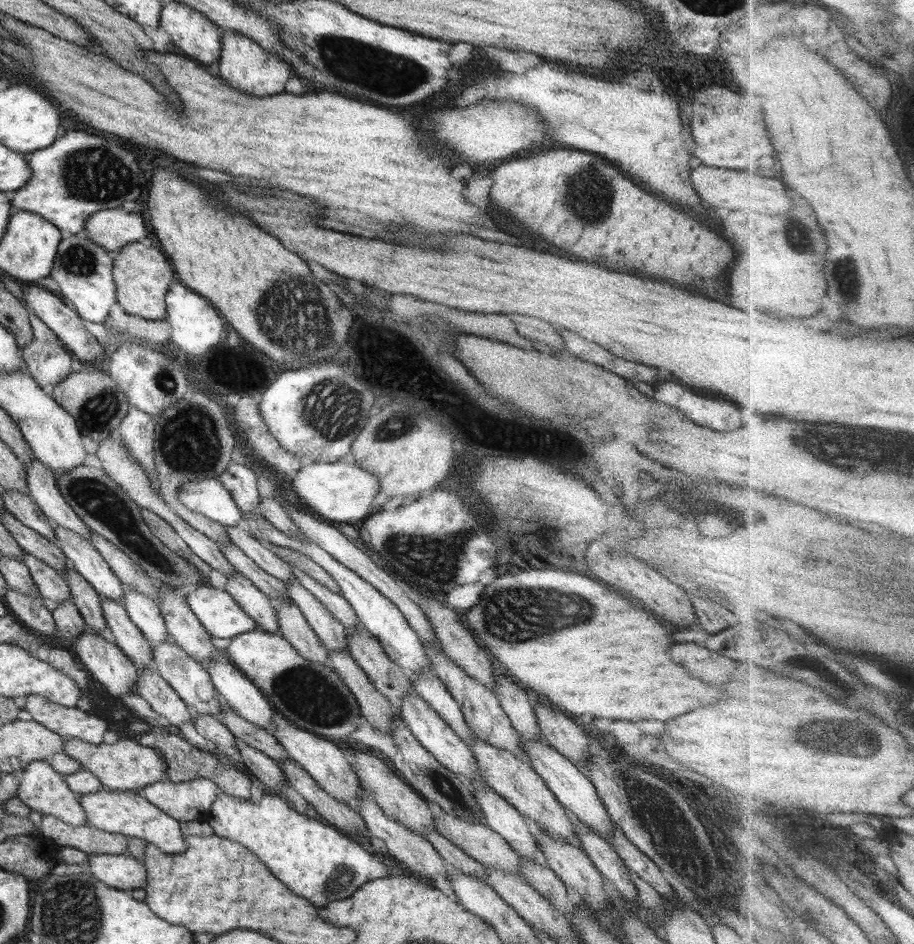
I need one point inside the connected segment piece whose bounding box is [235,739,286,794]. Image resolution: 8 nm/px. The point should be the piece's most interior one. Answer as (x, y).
(268, 771)

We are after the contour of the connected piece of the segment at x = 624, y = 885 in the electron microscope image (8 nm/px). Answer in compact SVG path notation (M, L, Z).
M567 811L567 814L574 824L579 846L588 855L598 872L606 876L620 892L620 896L622 895L632 904L638 898L638 890L622 858L607 840L601 838L590 826L578 819L572 811Z

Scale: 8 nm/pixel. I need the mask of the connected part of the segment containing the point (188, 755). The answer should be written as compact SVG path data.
M176 730L171 733L145 733L140 740L138 740L142 746L148 748L154 748L156 751L163 755L163 759L167 763L166 779L172 782L188 782L189 780L196 780L197 778L208 778L218 787L221 792L226 793L235 799L249 799L250 800L250 788L252 788L252 780L248 773L241 771L236 766L225 766L214 756L215 749L209 749L206 751L198 750L192 746L188 740L186 740Z

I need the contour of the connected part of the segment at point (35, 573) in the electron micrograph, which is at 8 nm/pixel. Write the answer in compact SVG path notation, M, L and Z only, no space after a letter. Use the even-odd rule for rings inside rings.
M24 553L23 563L28 567L30 576L43 598L54 601L56 604L72 599L67 580L54 568L28 553Z

